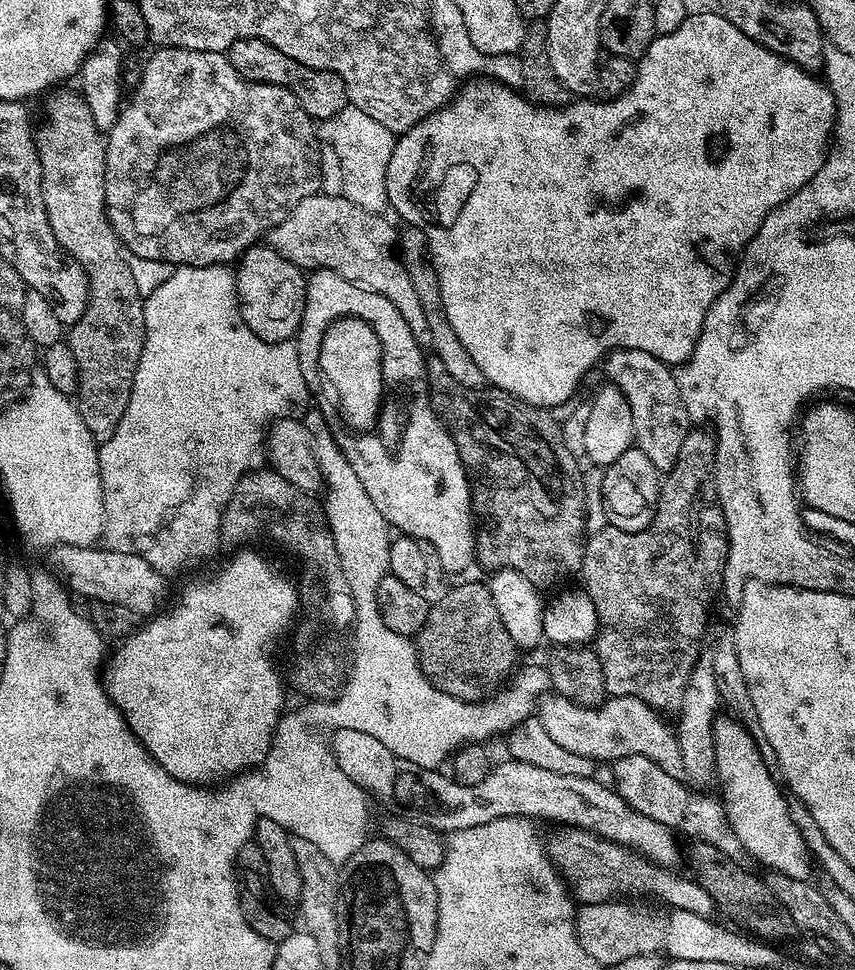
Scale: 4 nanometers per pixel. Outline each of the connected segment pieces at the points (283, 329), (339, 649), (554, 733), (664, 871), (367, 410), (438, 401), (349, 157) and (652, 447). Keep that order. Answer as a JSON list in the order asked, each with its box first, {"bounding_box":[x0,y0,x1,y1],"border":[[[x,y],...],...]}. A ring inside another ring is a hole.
[{"bounding_box":[235,246,305,344],"border":[[[267,246],[249,248],[239,257],[239,264],[240,268],[235,269],[236,297],[240,300],[240,313],[246,326],[250,326],[258,338],[271,344],[292,340],[300,331],[304,313],[305,273],[294,262],[282,258],[282,254]]]},{"bounding_box":[220,472,356,702],"border":[[[249,472],[240,479],[224,508],[220,538],[225,545],[248,546],[259,536],[269,536],[274,543],[289,548],[298,559],[304,560],[304,569],[298,575],[298,600],[303,615],[305,612],[312,620],[301,619],[291,637],[292,652],[296,655],[292,684],[302,695],[308,696],[304,698],[323,702],[333,699],[344,686],[346,669],[350,664],[350,633],[356,615],[352,587],[350,582],[346,582],[334,538],[322,519],[321,505],[312,500],[315,499],[311,495],[297,490],[277,472]]]},{"bounding_box":[538,695,685,781],"border":[[[551,695],[541,702],[538,719],[546,730],[546,734],[550,734],[550,738],[554,738],[554,742],[558,742],[558,746],[562,746],[562,750],[570,750],[570,754],[584,756],[593,762],[599,762],[599,760],[611,762],[627,756],[650,758],[654,762],[658,762],[658,766],[662,766],[662,770],[666,770],[666,774],[670,774],[670,778],[678,778],[681,781],[685,779],[682,750],[680,743],[676,741],[673,725],[667,724],[664,721],[667,719],[646,702],[633,696],[613,696],[605,699],[599,708],[584,708],[580,704],[570,702],[565,696]]]},{"bounding_box":[546,826,714,916],"border":[[[560,826],[555,831],[546,840],[548,859],[580,904],[607,904],[613,898],[632,898],[628,896],[657,896],[669,904],[669,909],[681,908],[699,916],[713,915],[714,905],[710,894],[706,894],[706,890],[702,890],[695,880],[675,876],[675,871],[650,862],[632,848],[604,840],[585,828]]]},{"bounding_box":[319,317,385,433],"border":[[[341,317],[328,328],[319,352],[321,393],[335,404],[351,431],[365,433],[379,423],[385,395],[381,378],[381,344],[371,324],[356,317]]]},{"bounding_box":[427,358,586,590],"border":[[[432,358],[427,361],[428,365],[428,401],[432,403],[434,414],[444,423],[444,429],[454,438],[454,446],[458,446],[458,458],[462,458],[462,466],[468,473],[468,482],[472,489],[472,506],[477,517],[484,519],[484,536],[479,537],[476,545],[476,560],[484,568],[497,570],[512,568],[518,574],[524,575],[530,580],[537,590],[545,590],[551,584],[560,584],[567,576],[576,576],[582,566],[584,557],[584,545],[586,543],[584,492],[581,488],[581,469],[576,469],[577,457],[572,456],[563,440],[561,425],[551,411],[543,408],[535,408],[532,404],[526,404],[522,400],[507,394],[497,394],[492,390],[481,390],[478,388],[467,388],[458,386],[454,378],[450,378],[446,366],[442,362]]]},{"bounding_box":[330,106,397,213],"border":[[[349,106],[341,119],[335,119],[330,135],[334,154],[342,162],[343,195],[350,202],[362,206],[367,212],[383,213],[388,204],[386,170],[390,166],[390,154],[394,154],[397,137],[382,122],[370,118],[363,110]]]},{"bounding_box":[602,348,690,474],"border":[[[618,348],[608,353],[602,369],[607,379],[622,390],[626,402],[630,402],[630,418],[634,420],[635,447],[650,458],[657,472],[666,474],[676,465],[683,439],[690,431],[690,417],[678,390],[675,371],[654,354],[637,348]]]}]

